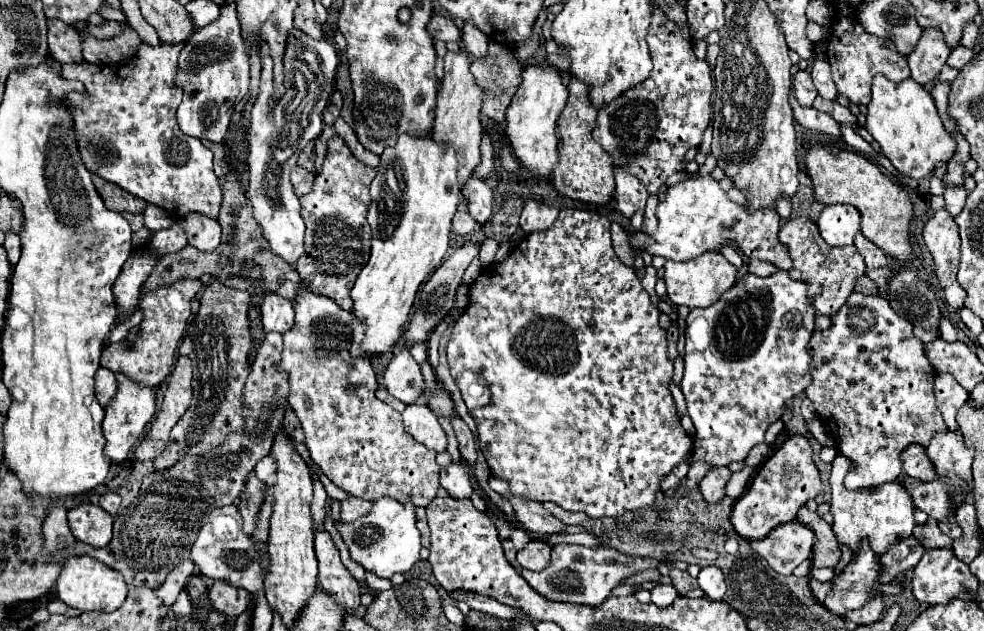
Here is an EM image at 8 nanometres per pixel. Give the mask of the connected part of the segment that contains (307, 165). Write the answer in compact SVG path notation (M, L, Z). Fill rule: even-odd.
M309 143L309 145L307 145L307 147L301 151L297 165L301 165L301 167L303 167L303 169L307 169L307 171L311 171L313 175L317 175L317 169L315 169L315 165L313 165L311 153L313 153L313 143Z

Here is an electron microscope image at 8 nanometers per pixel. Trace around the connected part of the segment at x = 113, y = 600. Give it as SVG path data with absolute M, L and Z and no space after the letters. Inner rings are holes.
M79 555L69 557L63 565L57 579L57 595L69 607L79 611L115 611L127 597L127 583L119 571L99 563L97 559L91 559L89 555Z

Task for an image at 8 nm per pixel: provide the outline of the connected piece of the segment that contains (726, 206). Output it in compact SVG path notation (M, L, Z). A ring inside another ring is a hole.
M689 175L679 185L669 187L665 199L657 207L657 217L659 217L659 231L655 235L651 235L651 241L645 249L651 255L661 255L671 261L689 261L689 259L699 257L705 251L721 249L725 243L733 241L745 257L757 257L757 259L771 261L779 269L793 267L789 249L783 243L779 243L779 237L777 237L779 227L781 227L779 213L775 209L767 209L767 207L761 207L761 209L749 213L747 205L737 205L729 199L729 195L721 189L721 181L717 181L713 175Z

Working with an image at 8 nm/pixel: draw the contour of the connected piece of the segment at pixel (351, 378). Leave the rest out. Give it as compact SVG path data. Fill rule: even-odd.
M299 283L295 293L295 325L283 333L285 349L281 367L289 375L289 405L297 413L303 431L305 445L311 453L311 459L321 467L321 471L343 491L365 501L377 501L383 495L395 497L399 501L411 499L417 507L427 507L437 495L439 485L439 467L435 463L435 451L423 447L415 441L401 423L401 415L383 405L377 397L377 375L367 357L351 357L349 349L353 343L351 321L355 319L353 311L341 309L333 299L309 289L307 283Z

